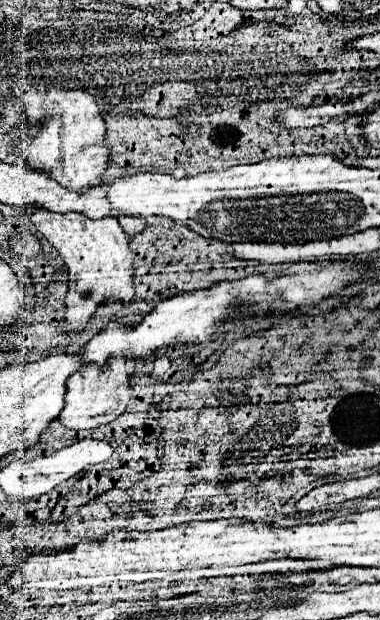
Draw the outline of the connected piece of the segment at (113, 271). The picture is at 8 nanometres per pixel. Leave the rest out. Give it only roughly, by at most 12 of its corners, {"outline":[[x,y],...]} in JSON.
{"outline":[[37,207],[31,223],[69,271],[73,331],[109,297],[133,299],[115,217]]}

